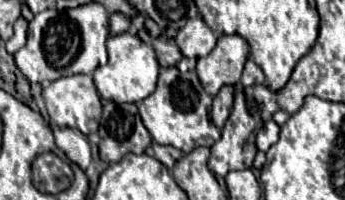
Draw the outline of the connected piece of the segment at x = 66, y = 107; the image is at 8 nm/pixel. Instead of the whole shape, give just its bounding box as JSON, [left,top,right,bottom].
[43,75,101,135]

